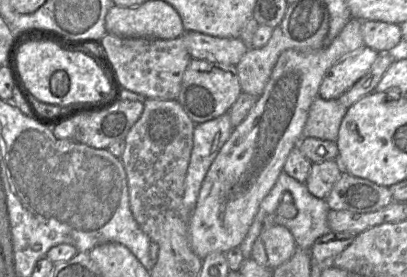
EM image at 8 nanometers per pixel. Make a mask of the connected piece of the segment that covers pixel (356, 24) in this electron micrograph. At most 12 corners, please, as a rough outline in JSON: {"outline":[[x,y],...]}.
{"outline":[[351,17],[283,52],[211,164],[189,220],[202,260],[239,247],[326,72],[366,47]]}

